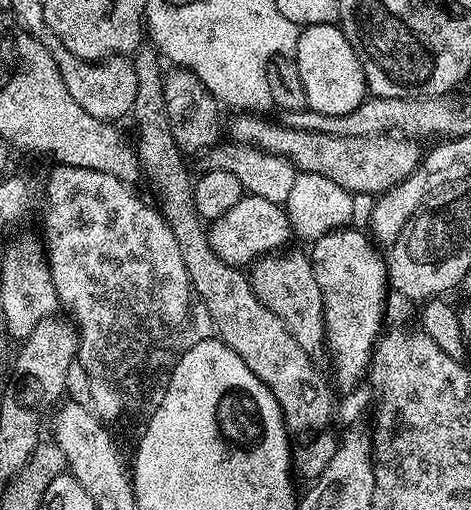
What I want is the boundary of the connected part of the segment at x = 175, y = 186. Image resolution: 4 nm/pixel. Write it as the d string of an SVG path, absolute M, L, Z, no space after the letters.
M151 44L141 45L135 54L137 94L134 98L131 116L136 117L137 121L136 137L134 136L136 156L140 159L146 177L156 184L156 197L160 200L158 202L160 214L164 216L164 222L173 232L174 239L178 241L178 251L182 251L182 263L186 263L186 271L192 280L192 288L199 304L200 301L204 304L204 309L208 312L213 327L216 328L215 336L232 348L240 356L242 363L246 363L246 367L250 367L250 371L254 371L254 375L258 375L258 379L262 379L265 387L272 392L274 399L280 404L284 425L288 428L295 472L299 476L301 473L304 477L315 479L326 471L327 464L330 463L330 459L334 458L337 448L337 438L335 436L332 438L330 434L324 433L331 427L332 420L336 417L336 401L332 398L333 386L329 382L329 386L324 382L323 375L312 366L313 358L306 351L302 351L302 347L298 347L294 335L290 335L290 331L284 326L282 319L278 319L278 315L274 315L274 311L270 311L270 307L266 307L258 299L258 295L254 295L251 280L245 274L243 277L240 274L243 272L237 266L228 265L222 259L218 259L218 255L214 255L214 251L208 243L205 222L194 207L194 195L192 194L194 181L191 176L188 178L188 169L184 166L185 154L181 153L180 148L176 145L172 128L168 122L168 112L164 109L164 73L162 68L160 69L160 64L162 64L161 58Z

